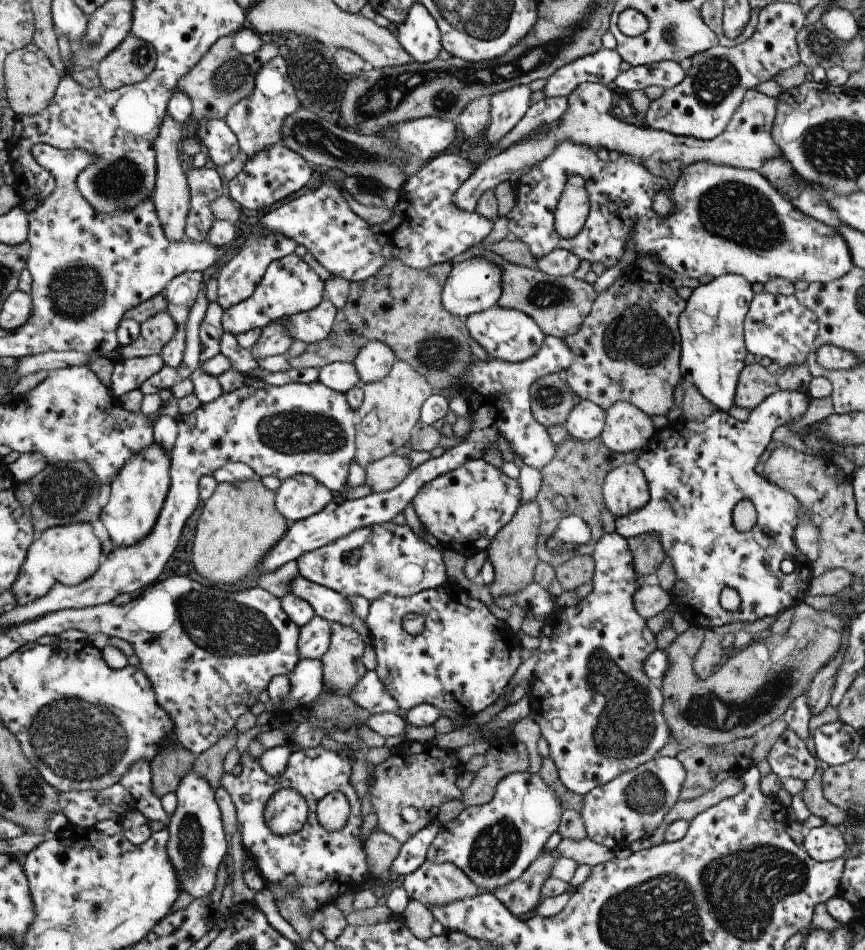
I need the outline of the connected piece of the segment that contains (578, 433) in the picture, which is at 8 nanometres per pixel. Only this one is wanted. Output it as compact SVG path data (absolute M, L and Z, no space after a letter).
M589 400L576 401L563 427L570 437L579 441L591 441L600 436L605 425L605 410Z

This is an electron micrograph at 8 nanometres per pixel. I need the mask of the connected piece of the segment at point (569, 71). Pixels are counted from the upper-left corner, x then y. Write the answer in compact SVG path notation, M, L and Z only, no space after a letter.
M601 48L594 54L577 58L561 66L547 78L543 88L545 98L567 97L581 83L600 83L613 87L620 74L621 54L618 51Z

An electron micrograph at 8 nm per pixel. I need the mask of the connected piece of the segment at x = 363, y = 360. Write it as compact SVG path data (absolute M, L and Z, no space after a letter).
M368 341L357 352L353 365L356 367L362 384L382 380L392 368L397 356L382 341Z

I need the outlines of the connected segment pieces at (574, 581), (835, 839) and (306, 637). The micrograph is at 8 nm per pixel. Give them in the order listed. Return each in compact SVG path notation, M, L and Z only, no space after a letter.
M576 555L555 568L555 578L564 591L592 583L595 562L591 555Z
M826 823L805 832L805 851L818 862L831 861L844 856L846 841L836 825Z
M318 615L300 628L298 650L300 659L321 659L331 643L331 622Z

